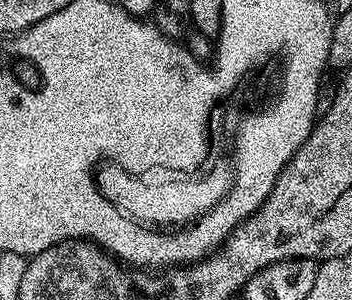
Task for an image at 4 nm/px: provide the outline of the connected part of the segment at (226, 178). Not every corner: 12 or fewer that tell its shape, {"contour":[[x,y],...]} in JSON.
{"contour":[[107,163],[101,195],[148,227],[183,227],[231,190],[211,169],[192,181],[150,185]]}

